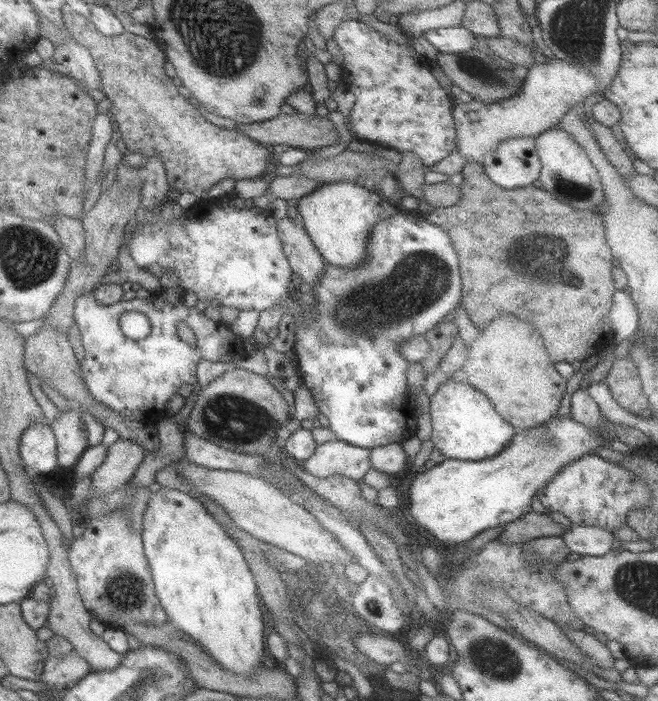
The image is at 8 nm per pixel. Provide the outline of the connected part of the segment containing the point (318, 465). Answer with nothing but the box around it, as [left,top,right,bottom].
[301,438,371,481]

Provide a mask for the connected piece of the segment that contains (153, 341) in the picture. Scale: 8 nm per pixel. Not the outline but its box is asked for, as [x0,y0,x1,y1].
[75,291,246,425]

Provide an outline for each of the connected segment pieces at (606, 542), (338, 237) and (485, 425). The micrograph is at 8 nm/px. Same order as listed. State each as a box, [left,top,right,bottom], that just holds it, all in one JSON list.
[[561,524,616,557],[296,181,400,267],[429,376,516,461]]

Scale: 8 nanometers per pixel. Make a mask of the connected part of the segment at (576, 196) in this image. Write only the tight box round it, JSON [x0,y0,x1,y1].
[534,126,605,212]

